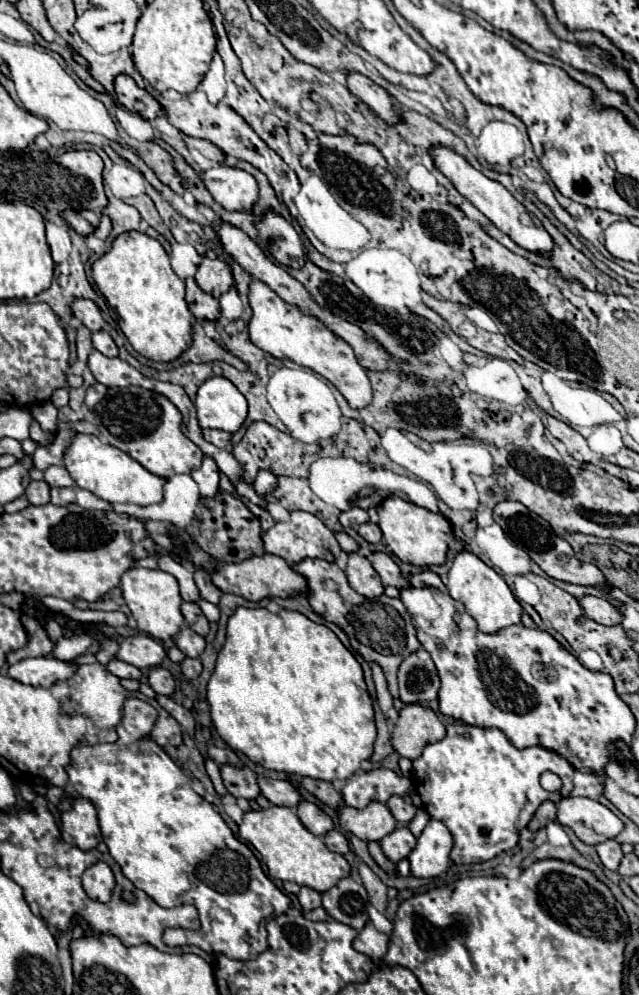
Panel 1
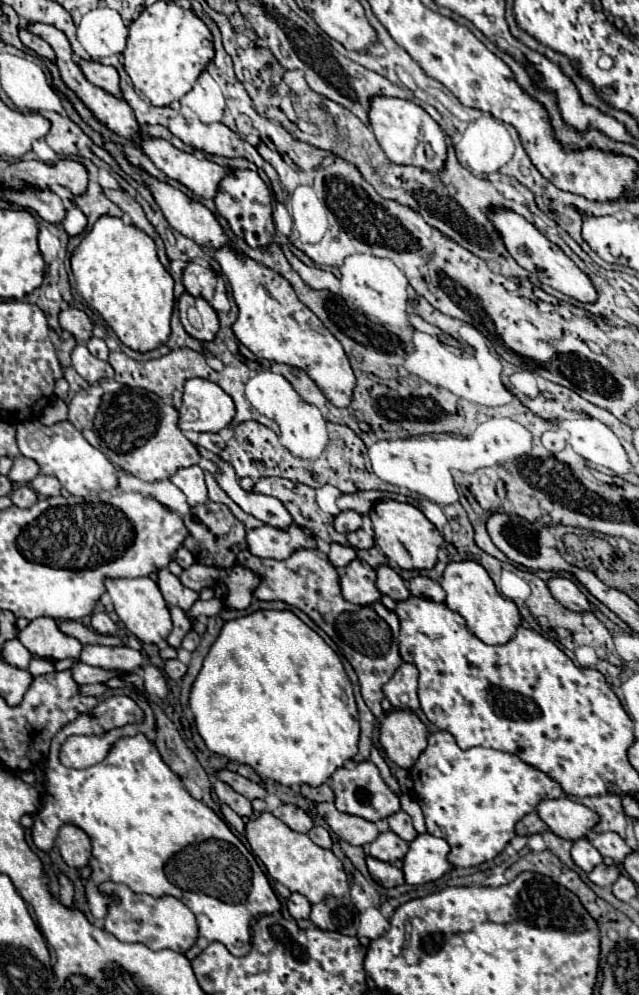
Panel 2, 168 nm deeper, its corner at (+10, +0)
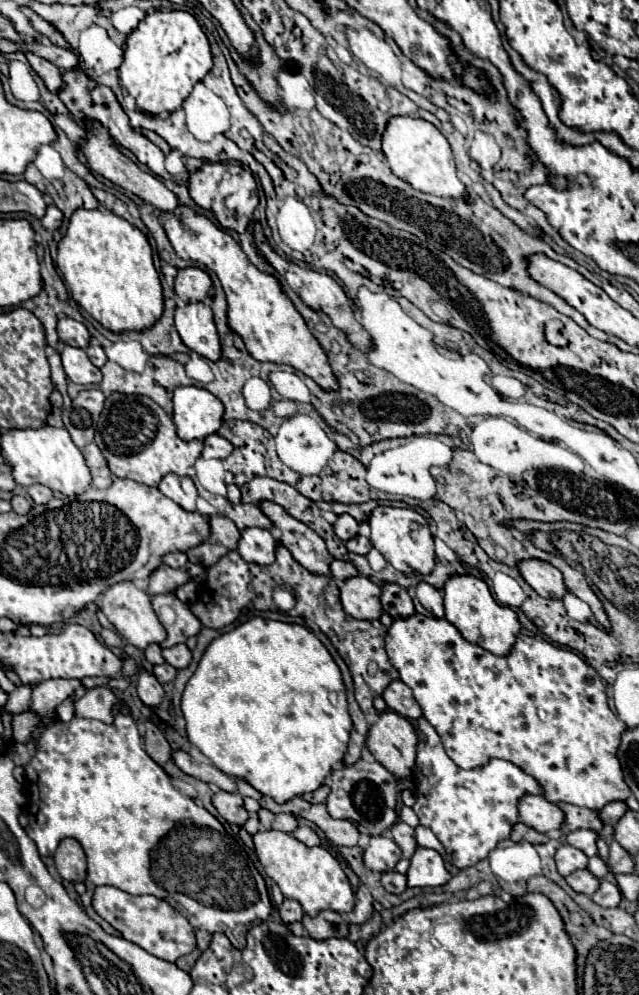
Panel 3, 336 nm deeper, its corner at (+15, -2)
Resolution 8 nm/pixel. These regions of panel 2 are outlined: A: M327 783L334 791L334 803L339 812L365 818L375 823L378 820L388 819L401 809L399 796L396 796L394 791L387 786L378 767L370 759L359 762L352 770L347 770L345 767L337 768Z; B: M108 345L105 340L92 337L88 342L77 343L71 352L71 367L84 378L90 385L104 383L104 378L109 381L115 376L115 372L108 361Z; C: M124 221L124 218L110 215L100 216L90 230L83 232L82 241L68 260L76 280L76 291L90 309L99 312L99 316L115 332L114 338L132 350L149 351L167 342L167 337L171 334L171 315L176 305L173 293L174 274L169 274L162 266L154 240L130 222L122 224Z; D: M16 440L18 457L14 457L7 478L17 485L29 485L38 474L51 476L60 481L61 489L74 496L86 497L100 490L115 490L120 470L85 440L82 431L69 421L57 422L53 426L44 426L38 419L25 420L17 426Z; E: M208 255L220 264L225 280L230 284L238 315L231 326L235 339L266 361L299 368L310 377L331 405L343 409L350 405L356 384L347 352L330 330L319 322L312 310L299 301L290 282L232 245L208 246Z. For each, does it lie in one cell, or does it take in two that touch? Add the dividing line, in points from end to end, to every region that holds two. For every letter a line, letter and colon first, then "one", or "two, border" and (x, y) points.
A: one
B: two, border (85, 342), (85, 346), (94, 355), (106, 361)
C: one
D: two, border (19, 455), (29, 457), (41, 472)
E: one

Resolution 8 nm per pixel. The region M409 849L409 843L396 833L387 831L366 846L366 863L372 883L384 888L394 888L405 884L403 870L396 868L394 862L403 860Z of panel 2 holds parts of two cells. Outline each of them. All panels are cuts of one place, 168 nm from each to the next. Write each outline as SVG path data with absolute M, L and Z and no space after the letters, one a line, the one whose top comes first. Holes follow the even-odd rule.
M391 831L379 834L371 844L366 846L367 855L389 864L394 864L397 860L403 860L408 849L409 843Z
M367 855L366 863L368 871L370 871L372 883L375 886L380 885L388 889L405 884L403 870L396 868L394 864L376 860L376 858L372 858L370 855Z

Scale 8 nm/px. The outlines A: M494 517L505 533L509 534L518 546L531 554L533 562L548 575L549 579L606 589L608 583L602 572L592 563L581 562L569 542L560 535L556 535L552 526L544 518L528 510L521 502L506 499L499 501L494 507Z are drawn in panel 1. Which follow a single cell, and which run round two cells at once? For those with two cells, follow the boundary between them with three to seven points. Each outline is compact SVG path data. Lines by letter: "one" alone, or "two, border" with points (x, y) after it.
A: one

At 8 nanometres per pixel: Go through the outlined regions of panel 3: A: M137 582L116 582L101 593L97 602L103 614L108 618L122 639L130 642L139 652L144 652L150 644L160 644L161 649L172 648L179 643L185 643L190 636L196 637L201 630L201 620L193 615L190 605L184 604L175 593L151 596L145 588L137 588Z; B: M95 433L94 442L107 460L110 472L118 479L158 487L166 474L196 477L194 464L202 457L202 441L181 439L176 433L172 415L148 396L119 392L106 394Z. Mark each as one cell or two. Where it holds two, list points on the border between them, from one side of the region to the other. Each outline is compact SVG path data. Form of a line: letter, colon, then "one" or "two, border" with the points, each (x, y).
A: two, border (152, 596), (150, 599), (152, 610), (166, 632), (166, 636), (161, 644)
B: one

